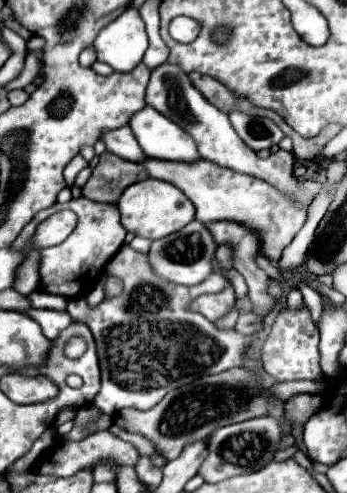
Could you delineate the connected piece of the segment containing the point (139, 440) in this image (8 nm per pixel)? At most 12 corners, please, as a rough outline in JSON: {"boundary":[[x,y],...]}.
{"boundary":[[112,424],[108,430],[126,441],[134,443],[142,455],[156,457],[150,439],[140,433],[126,431]]}

